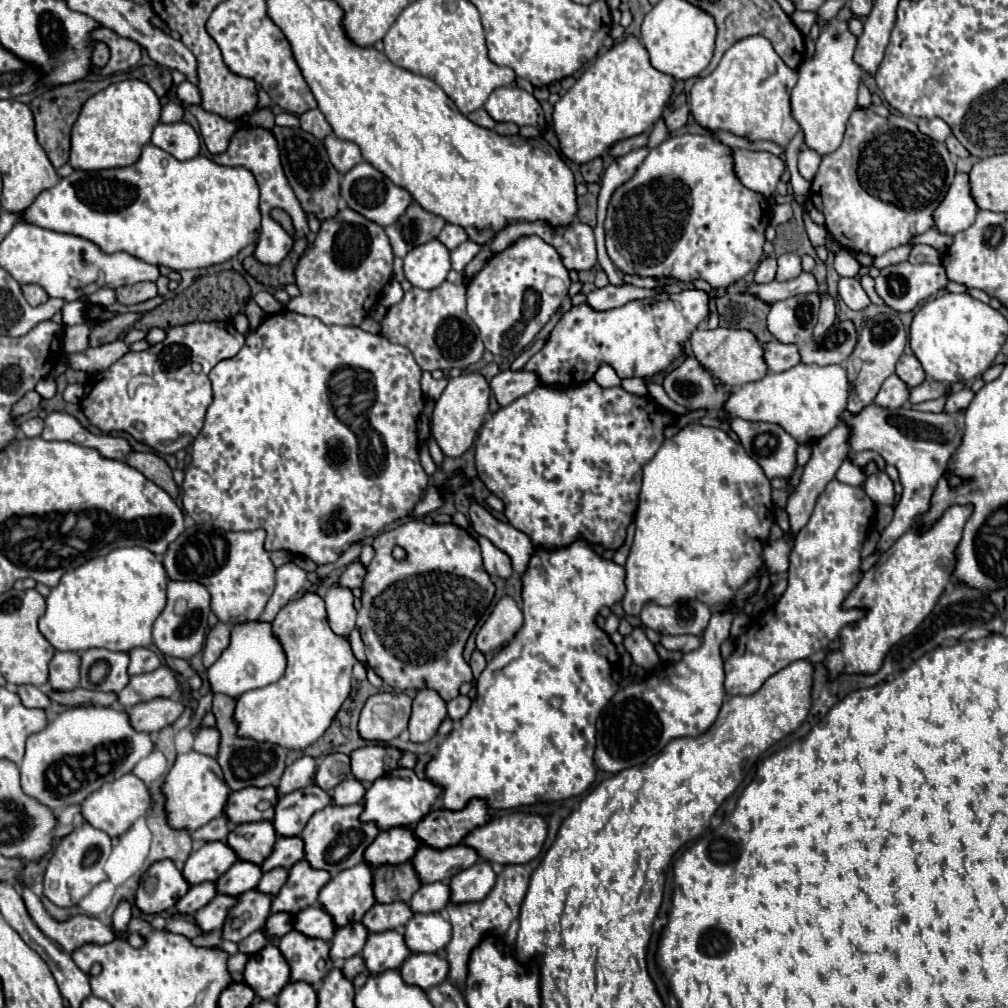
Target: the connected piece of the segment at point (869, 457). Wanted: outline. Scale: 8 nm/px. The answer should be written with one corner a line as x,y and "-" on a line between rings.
852,452
850,458
852,458
858,466
868,466
870,462
874,462
880,470
884,470
884,466
886,466
886,464
884,464
884,458
882,458
878,452
858,452
858,454

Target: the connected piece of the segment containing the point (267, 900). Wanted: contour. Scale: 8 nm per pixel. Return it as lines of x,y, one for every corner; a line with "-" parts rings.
256,888
252,892
244,892
244,896
238,898
238,904
230,910
230,918
236,914
236,916
246,916
246,920
242,922
240,930
234,930
228,918
228,922
224,924
224,938
240,942
254,930
262,930
266,918
270,916
270,906
272,906
272,894
264,894

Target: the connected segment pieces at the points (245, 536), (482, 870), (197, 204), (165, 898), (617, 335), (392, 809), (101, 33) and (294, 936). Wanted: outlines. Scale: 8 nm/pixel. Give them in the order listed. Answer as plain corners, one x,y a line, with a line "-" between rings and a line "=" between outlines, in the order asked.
204,526
186,528
162,556
162,564
172,580
194,580
208,588
212,596
212,612
222,622
256,620
274,592
274,564
264,550
264,530
224,532
204,530
=
478,860
472,868
458,872
450,882
452,902
476,902
482,900
496,884
496,872
488,860
=
146,144
134,166
100,172
74,170
70,176
60,178
54,188
48,188
36,196
36,200
22,212
22,220
54,232
88,238
108,254
122,250
148,264
166,266
178,272
184,268
208,268
228,262
242,248
256,242
262,220
258,202
260,190
248,168
220,166
206,156
180,162
162,148
=
160,860
148,868
136,892
136,906
142,912
156,914
174,908
174,904
190,890
190,884
172,860
=
682,290
680,294
664,292
656,298
634,300
620,308
612,308
604,312
596,312
590,304
584,302
580,306
574,306
566,314
562,314
558,324
550,332
546,344
524,364
522,370
534,372
540,384
554,386
554,388
570,388
576,384
584,384
584,380
592,380
600,364
610,364
622,380
632,376
640,376
640,378
654,376
666,370
682,354
682,348
690,340
690,334
706,318
708,318
708,294
702,290
=
396,768
368,788
366,804
364,804
364,812
360,820
376,822
382,830
394,828
394,826
412,826
414,822
418,824
430,812
432,804
440,798
440,794
442,794
442,788
436,782
428,778
418,778
414,770
=
98,26
90,32
90,40
92,42
104,42
110,50
110,60
106,62
104,68
92,68
92,74
100,74
100,76
108,76
120,70
128,70
130,66
134,66
140,56
142,56
142,46
136,44
130,38
122,38
116,32
112,32
110,28
=
290,930
278,940
280,952
286,956
292,980
302,980
312,986
318,986
324,978
324,972
318,970
318,960
326,962
326,968
332,966
330,948
324,940
308,940
308,936
300,936
300,932

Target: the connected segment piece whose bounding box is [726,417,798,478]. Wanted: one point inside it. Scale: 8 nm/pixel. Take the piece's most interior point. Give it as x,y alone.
775,450

